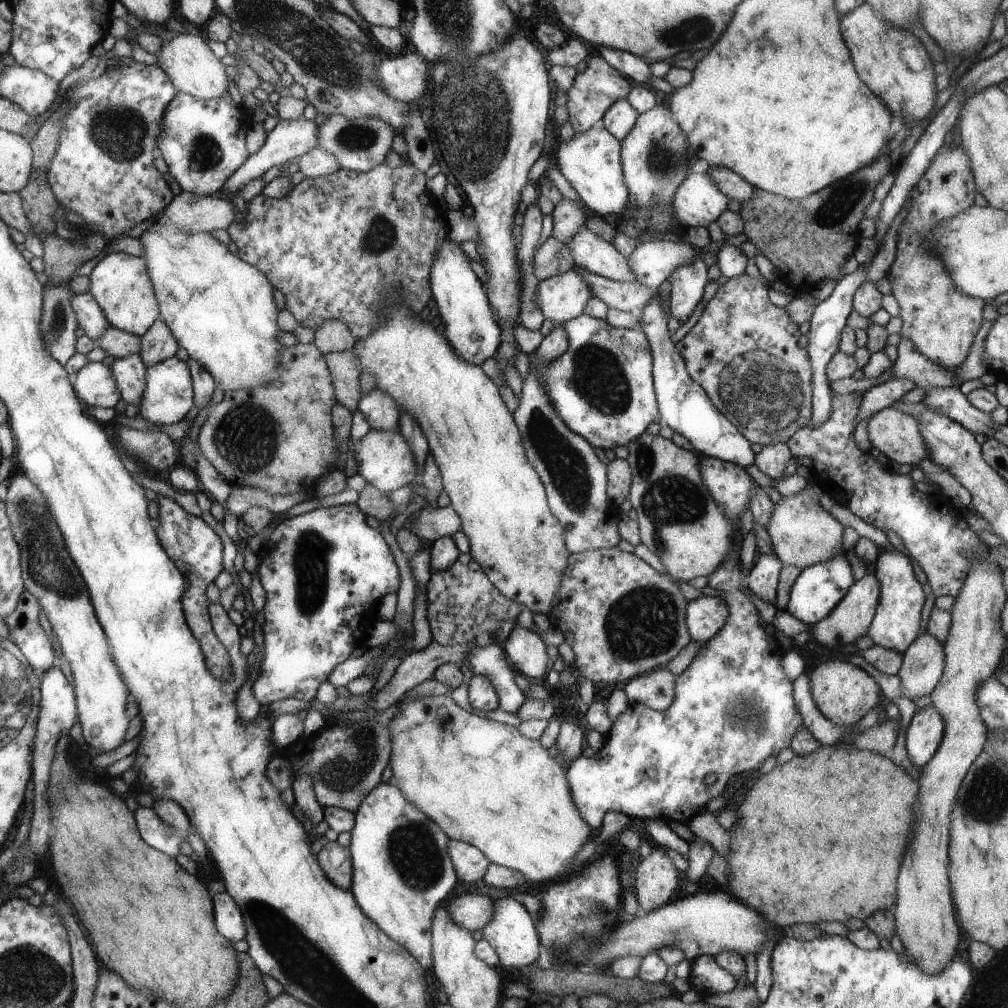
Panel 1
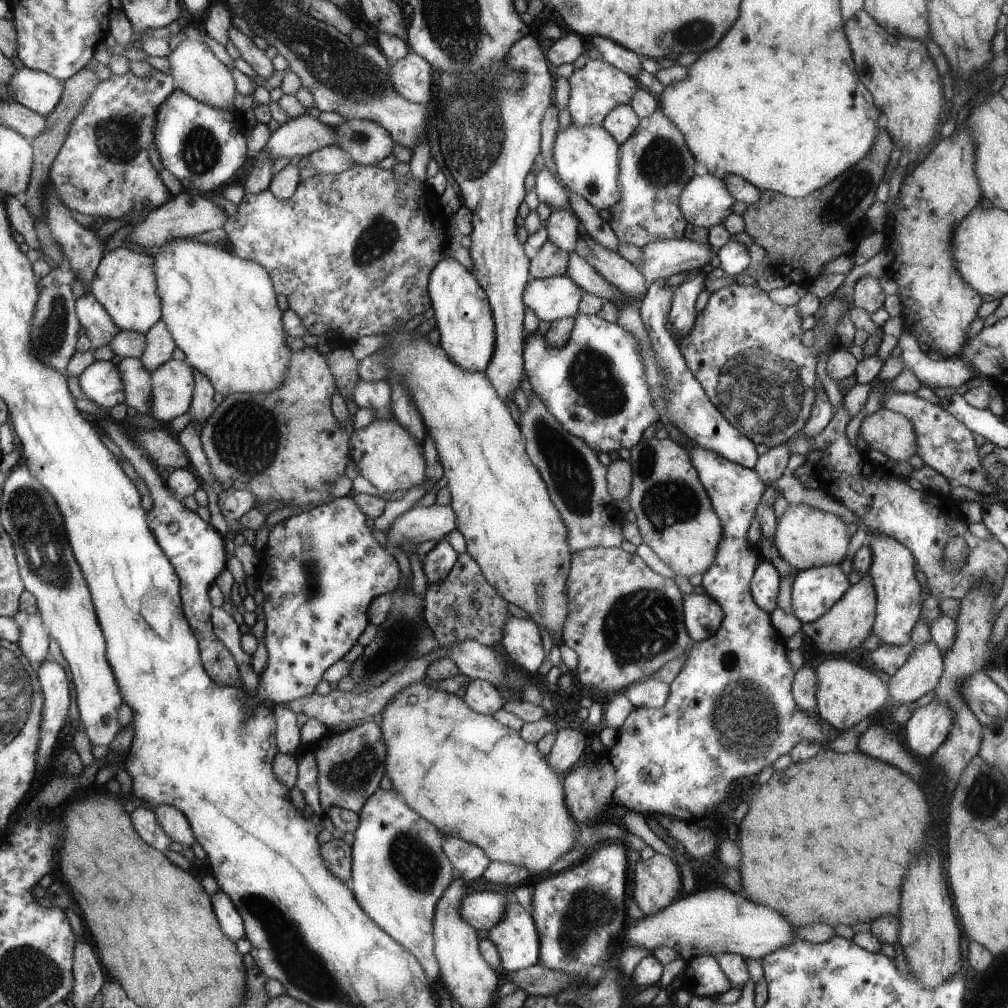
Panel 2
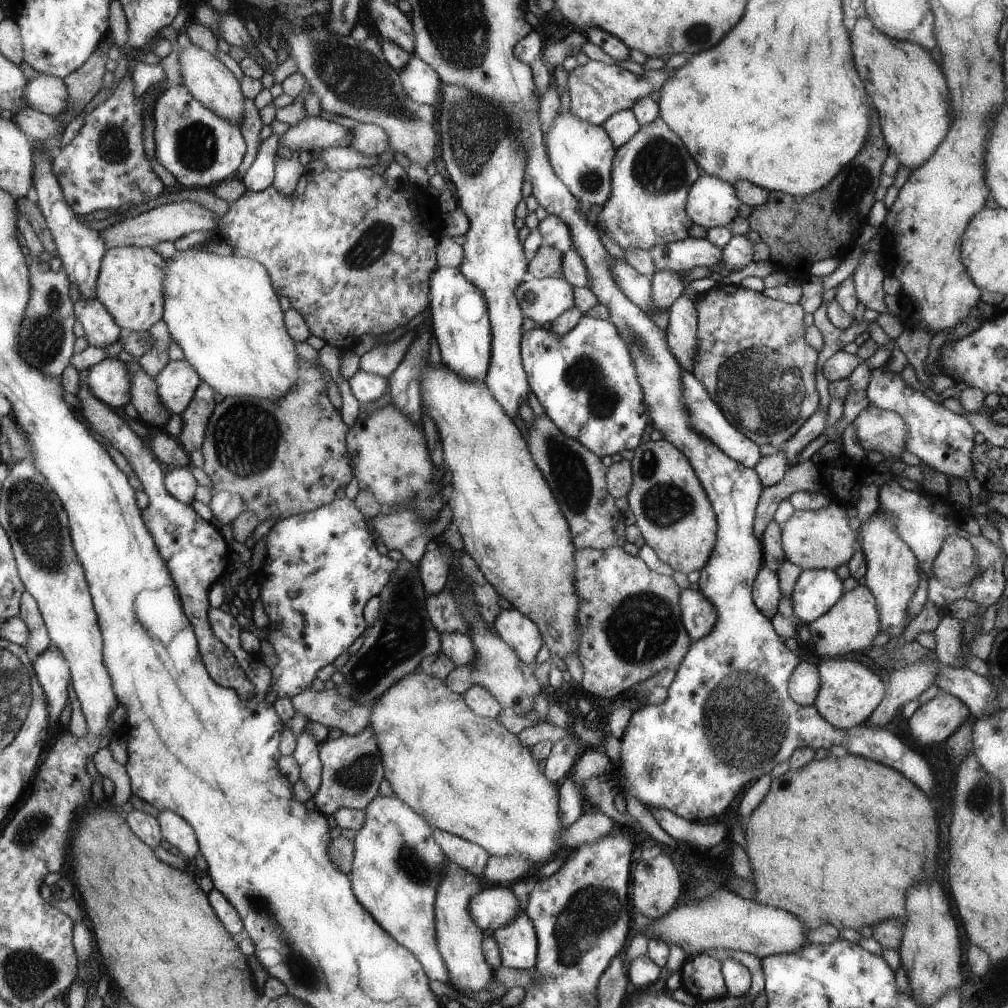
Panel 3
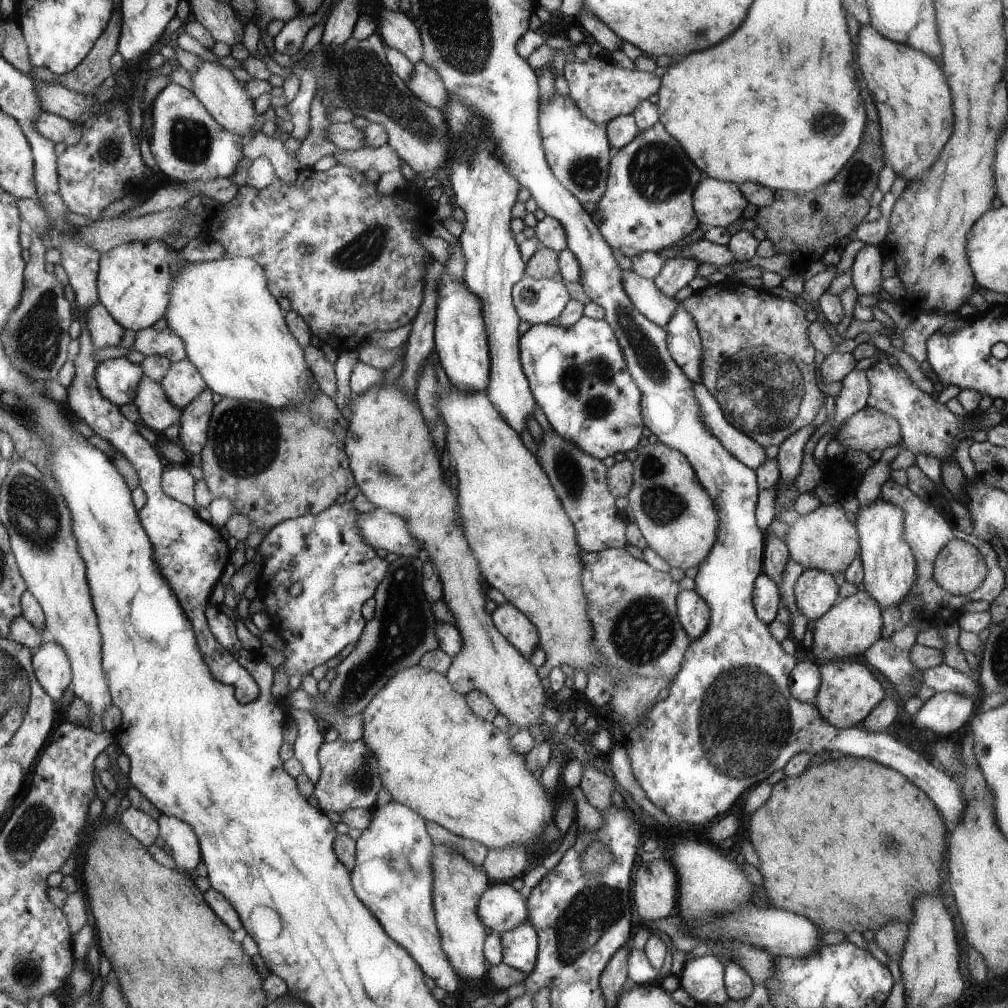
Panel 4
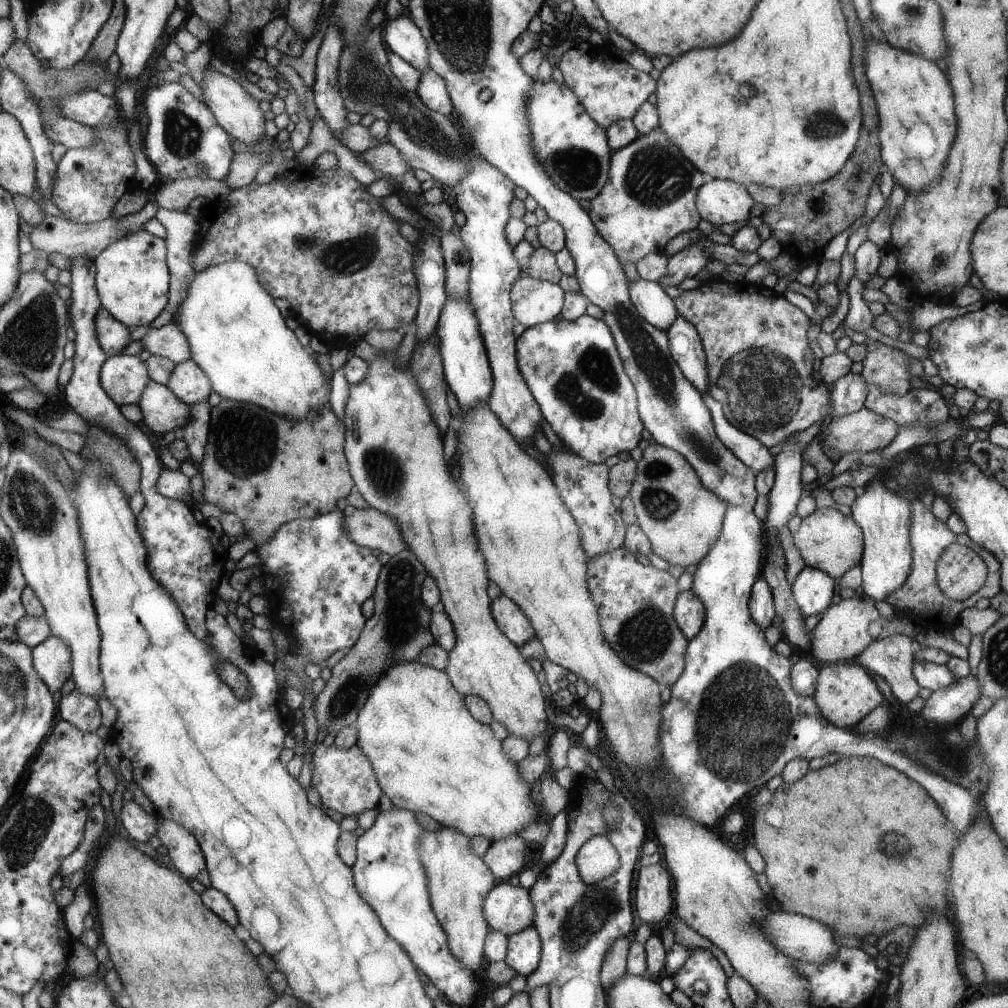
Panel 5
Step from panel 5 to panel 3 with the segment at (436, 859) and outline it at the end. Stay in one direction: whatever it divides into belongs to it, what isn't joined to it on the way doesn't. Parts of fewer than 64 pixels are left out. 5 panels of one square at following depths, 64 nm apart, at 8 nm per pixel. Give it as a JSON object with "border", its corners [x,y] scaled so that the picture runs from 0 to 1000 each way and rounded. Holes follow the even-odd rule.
{"border":[[[442,853],[439,863],[439,875],[437,876],[433,888],[433,925],[435,926],[436,944],[447,964],[448,980],[476,984],[489,974],[488,958],[482,956],[483,949],[479,944],[480,925],[471,915],[467,907],[467,895],[471,889],[479,884],[476,878],[476,869],[470,865],[464,865],[456,857],[450,857]]]}

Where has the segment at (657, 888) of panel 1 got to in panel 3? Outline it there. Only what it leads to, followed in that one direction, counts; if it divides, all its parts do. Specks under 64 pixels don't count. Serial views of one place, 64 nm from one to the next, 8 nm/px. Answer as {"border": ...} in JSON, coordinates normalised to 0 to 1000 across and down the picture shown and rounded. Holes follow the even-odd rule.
{"border":[[[656,847],[636,853],[627,865],[627,897],[645,913],[653,913],[667,903],[677,887],[677,875],[669,855]]]}

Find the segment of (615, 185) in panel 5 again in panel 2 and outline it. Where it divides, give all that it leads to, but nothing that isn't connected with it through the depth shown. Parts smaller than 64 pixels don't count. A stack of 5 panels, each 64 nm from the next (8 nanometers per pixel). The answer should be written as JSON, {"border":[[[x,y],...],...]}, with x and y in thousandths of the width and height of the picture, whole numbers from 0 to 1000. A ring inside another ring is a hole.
{"border":[[[651,109],[645,117],[636,117],[634,121],[631,131],[619,141],[613,153],[617,196],[603,208],[601,222],[609,228],[615,242],[639,246],[645,241],[679,235],[682,216],[675,206],[675,192],[688,177],[689,157],[678,131],[657,109]]]}

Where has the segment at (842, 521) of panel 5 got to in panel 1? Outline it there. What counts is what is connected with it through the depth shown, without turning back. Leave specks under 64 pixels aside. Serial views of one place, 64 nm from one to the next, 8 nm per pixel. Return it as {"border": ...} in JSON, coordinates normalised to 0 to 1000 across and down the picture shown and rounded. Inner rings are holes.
{"border":[[[799,479],[794,492],[790,490],[786,494],[776,493],[776,496],[768,501],[761,527],[768,549],[777,557],[777,562],[790,562],[797,566],[807,560],[838,550],[839,546],[835,544],[838,523],[813,500],[813,490],[816,489],[813,479]]]}

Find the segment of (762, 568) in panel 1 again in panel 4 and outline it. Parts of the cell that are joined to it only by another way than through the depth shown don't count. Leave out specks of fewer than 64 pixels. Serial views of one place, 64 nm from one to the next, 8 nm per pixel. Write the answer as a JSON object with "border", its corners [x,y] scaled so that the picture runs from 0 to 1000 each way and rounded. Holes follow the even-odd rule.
{"border":[[[756,568],[749,577],[748,585],[749,606],[754,615],[764,619],[773,609],[776,601],[773,580],[761,568]]]}

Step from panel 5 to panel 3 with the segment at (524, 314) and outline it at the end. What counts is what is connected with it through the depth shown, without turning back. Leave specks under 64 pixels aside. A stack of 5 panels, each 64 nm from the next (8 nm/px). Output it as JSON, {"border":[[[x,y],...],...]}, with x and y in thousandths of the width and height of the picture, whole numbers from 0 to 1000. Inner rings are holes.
{"border":[[[529,275],[515,284],[514,297],[520,313],[539,322],[569,306],[570,285],[559,276]]]}

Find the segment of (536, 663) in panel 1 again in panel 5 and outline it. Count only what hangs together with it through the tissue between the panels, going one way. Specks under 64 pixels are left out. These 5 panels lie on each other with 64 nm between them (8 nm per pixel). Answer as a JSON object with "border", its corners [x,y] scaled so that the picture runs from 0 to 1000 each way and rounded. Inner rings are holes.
{"border":[[[497,590],[494,594],[488,595],[487,607],[496,625],[514,643],[520,642],[531,633],[530,621],[519,605],[506,593]]]}

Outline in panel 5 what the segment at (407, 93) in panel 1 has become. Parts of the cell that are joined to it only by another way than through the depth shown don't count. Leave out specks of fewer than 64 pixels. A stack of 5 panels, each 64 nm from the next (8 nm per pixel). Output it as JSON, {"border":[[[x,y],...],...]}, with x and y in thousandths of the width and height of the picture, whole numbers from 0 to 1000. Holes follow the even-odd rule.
{"border":[[[425,67],[419,71],[419,77],[416,79],[416,85],[412,88],[412,93],[425,108],[442,115],[450,115],[450,105],[443,91],[441,80],[434,72],[431,72],[431,69]]]}

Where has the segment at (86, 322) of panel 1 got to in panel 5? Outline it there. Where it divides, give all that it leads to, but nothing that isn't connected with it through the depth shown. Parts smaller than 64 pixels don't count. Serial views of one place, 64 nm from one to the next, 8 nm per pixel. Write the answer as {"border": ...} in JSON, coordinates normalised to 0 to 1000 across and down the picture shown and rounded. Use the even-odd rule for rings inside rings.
{"border":[[[102,305],[95,312],[94,327],[96,339],[106,354],[118,352],[123,347],[131,348],[128,326],[121,319],[115,318]]]}

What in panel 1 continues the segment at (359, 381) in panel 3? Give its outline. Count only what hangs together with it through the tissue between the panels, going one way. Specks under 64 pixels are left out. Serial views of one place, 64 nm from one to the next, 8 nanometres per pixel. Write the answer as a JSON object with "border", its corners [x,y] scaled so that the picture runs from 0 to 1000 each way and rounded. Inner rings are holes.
{"border":[[[369,385],[363,391],[358,389],[355,410],[363,414],[369,427],[396,429],[396,402],[385,389],[379,389],[377,385]]]}

